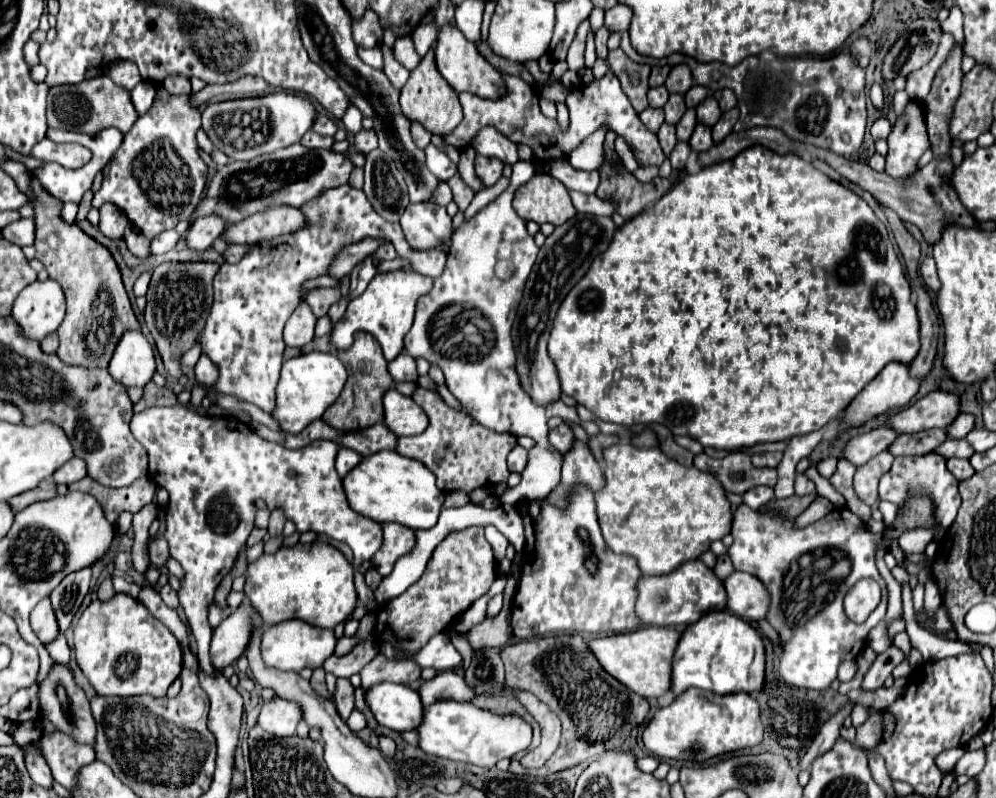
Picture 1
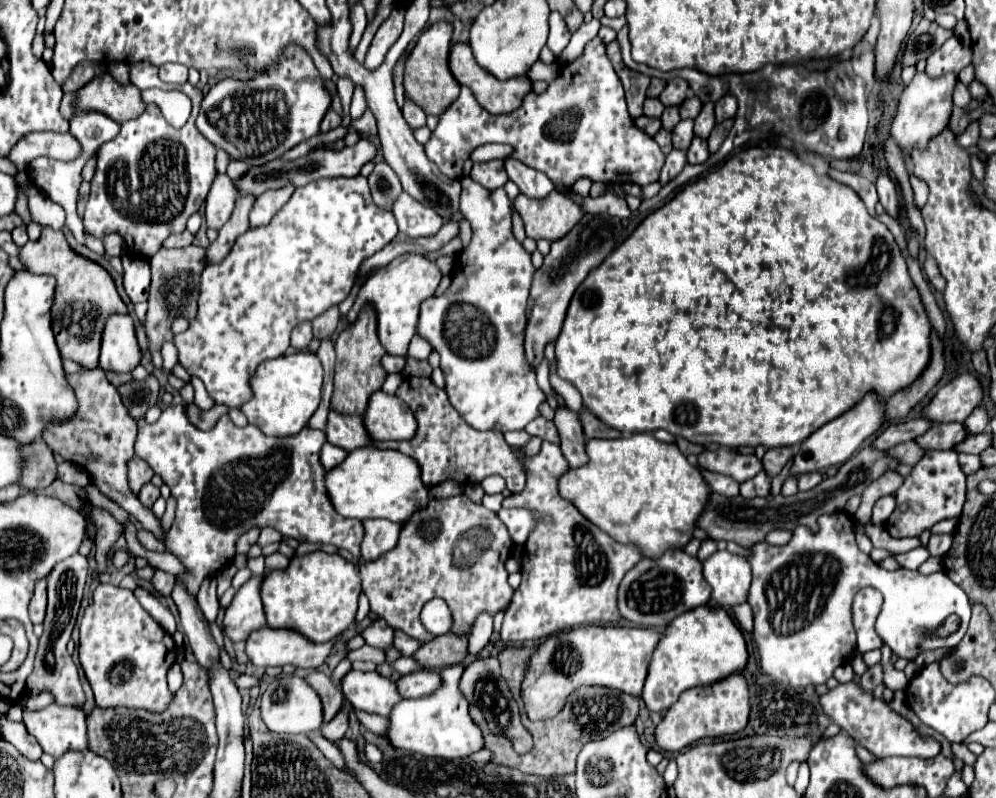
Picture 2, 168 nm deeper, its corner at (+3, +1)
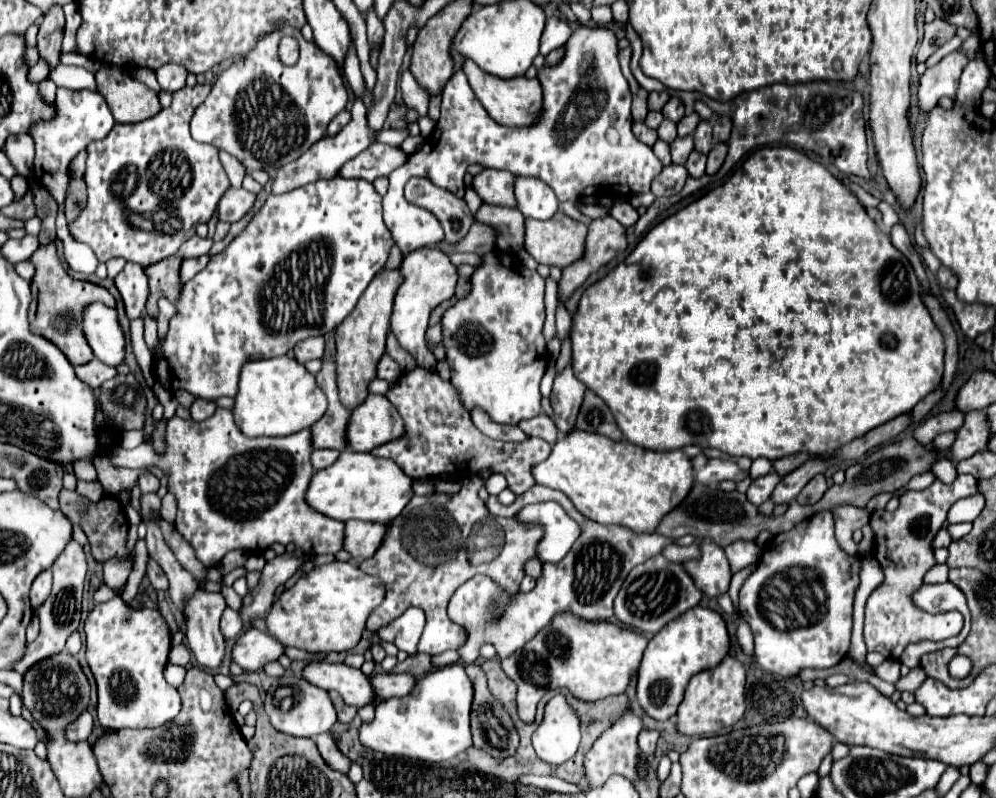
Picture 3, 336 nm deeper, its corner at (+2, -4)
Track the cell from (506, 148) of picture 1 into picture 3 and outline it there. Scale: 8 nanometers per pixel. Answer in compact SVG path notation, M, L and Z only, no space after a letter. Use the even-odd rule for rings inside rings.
M515 178L515 198L517 208L525 218L547 220L557 212L557 196L551 192L551 186L539 178Z

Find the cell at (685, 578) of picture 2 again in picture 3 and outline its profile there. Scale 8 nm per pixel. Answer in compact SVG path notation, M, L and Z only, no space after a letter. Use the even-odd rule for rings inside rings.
M663 554L649 558L647 562L635 566L627 580L623 582L617 598L615 598L615 616L641 632L657 634L665 628L671 620L679 618L679 614L687 612L689 608L697 606L701 600L701 592L697 590L693 578L687 574L683 564L673 564Z

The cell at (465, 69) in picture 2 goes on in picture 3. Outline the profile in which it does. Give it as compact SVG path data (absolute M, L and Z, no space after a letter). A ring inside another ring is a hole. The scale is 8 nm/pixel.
M469 58L463 62L463 72L477 96L477 100L483 104L483 108L487 110L487 114L503 126L525 126L525 124L533 124L537 120L537 114L541 112L541 84L539 80L529 80L525 76L513 78L511 82L503 82L499 78L491 78L491 74L483 74L483 70L479 70L479 66L475 66L475 62L471 62Z

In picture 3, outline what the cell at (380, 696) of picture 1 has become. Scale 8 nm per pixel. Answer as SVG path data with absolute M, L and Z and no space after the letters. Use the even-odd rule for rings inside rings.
M313 662L303 670L303 676L323 690L339 692L347 706L361 708L367 704L377 704L377 694L371 686L371 678L357 668L349 668L345 664Z

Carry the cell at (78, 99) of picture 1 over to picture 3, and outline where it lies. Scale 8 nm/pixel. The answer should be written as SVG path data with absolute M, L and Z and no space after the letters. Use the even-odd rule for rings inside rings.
M101 66L95 80L97 92L105 96L115 122L141 122L161 110L157 94L119 66Z

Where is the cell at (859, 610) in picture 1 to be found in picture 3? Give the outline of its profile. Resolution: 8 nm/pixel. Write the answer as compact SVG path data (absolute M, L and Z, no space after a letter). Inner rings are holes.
M957 474L957 478L955 478L953 484L943 484L937 478L929 488L925 488L921 492L915 492L915 490L903 492L901 498L899 498L899 508L893 514L885 514L885 512L871 514L871 528L875 532L873 554L875 554L875 558L879 560L879 564L883 568L885 580L883 580L883 584L879 588L875 588L871 592L871 596L867 598L867 604L865 604L865 644L867 644L869 652L881 652L889 660L899 660L899 656L903 654L903 650L909 644L917 644L917 642L925 642L925 640L929 640L929 642L941 642L941 640L953 638L953 636L957 636L961 632L961 628L963 628L963 616L959 612L951 610L951 612L943 612L943 614L927 614L927 612L923 612L923 610L919 610L919 608L913 606L913 602L911 602L911 590L915 590L915 588L919 588L923 584L925 572L935 564L931 542L933 542L937 530L943 526L949 508L957 500L975 496L977 492L979 492L977 490L977 480L971 478L971 474Z

